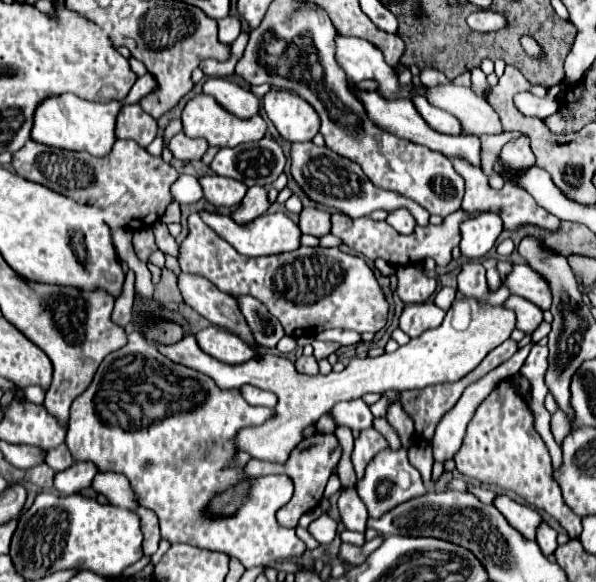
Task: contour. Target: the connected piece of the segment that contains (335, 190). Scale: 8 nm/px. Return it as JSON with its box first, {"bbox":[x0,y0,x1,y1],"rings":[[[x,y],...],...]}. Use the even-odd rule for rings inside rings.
{"bbox":[290,141,428,225],"rings":[[[312,141],[308,143],[292,143],[292,151],[290,151],[290,159],[292,159],[292,177],[296,179],[296,183],[304,189],[304,193],[328,207],[334,207],[350,217],[362,217],[362,215],[370,215],[374,209],[386,209],[392,211],[396,207],[406,207],[418,225],[426,225],[428,223],[428,211],[424,207],[420,207],[418,203],[410,201],[408,197],[398,197],[396,193],[386,193],[384,189],[378,189],[376,185],[370,185],[370,179],[362,173],[362,167],[354,161],[348,161],[346,157],[340,157],[338,153],[326,149],[326,147],[316,147]]]}

